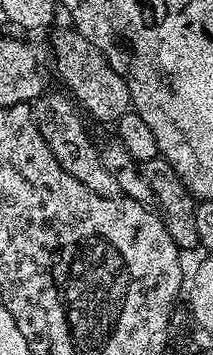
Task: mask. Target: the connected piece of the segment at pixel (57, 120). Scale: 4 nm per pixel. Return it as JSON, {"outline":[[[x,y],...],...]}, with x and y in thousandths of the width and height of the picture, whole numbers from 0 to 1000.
{"outline":[[[216,259],[150,290],[155,335],[174,344],[202,394],[239,417],[291,473],[333,485],[333,496],[352,496],[371,518],[408,518],[408,530],[427,530],[427,541],[465,541],[465,552],[535,555],[554,544],[540,496],[521,496],[498,468],[474,465],[460,403],[437,403],[437,389],[399,358],[404,335],[385,313],[319,262],[282,262]]]}

